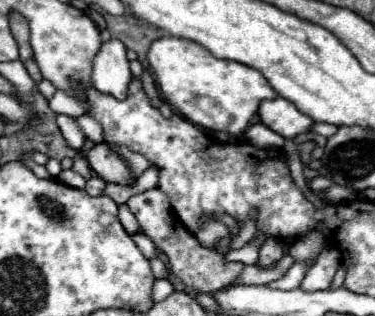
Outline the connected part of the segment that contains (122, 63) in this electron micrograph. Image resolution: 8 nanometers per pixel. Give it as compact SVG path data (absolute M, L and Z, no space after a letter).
M109 39L101 43L97 55L93 57L93 87L101 93L125 99L131 77L133 75L129 69L129 61L125 57L125 45L119 39Z

